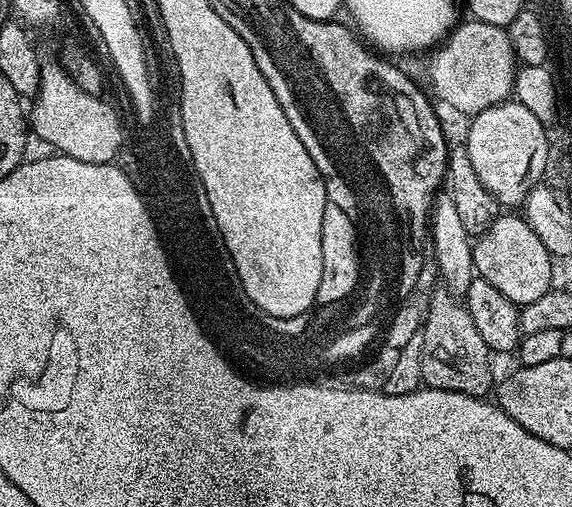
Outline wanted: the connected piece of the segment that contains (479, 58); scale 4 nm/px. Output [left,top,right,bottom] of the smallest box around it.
[424,19,518,115]

